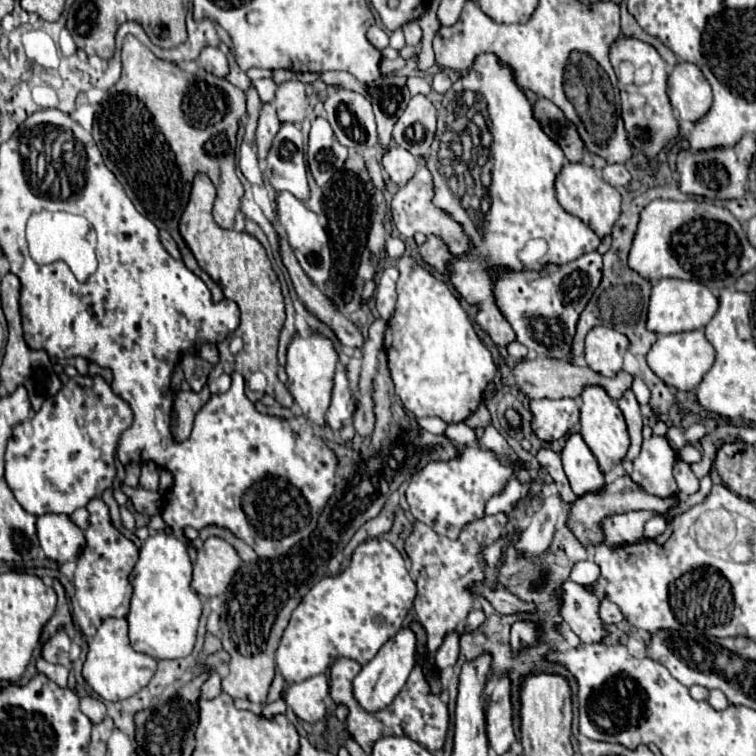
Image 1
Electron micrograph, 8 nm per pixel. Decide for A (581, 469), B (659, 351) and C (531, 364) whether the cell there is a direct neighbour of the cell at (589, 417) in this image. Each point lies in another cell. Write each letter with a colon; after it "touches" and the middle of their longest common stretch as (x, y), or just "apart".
A: touches (590, 451)
B: apart
C: touches (602, 388)

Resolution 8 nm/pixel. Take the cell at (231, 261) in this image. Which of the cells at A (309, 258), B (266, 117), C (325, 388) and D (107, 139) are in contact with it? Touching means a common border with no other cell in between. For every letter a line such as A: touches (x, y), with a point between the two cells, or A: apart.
A: apart
B: apart
C: touches (288, 390)
D: touches (187, 202)

